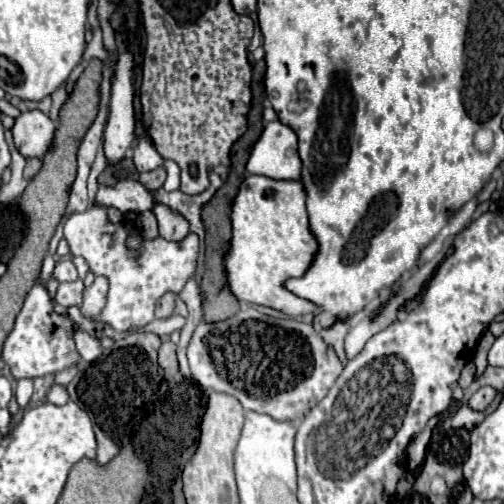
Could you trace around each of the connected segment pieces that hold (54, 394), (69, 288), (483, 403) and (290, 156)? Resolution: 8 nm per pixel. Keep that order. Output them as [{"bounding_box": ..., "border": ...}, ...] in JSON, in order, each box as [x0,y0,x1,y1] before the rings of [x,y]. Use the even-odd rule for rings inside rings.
[{"bounding_box":[45,384,69,406],"border":[[[51,384],[51,386],[49,386],[49,390],[47,390],[47,394],[45,394],[45,398],[47,398],[47,402],[57,404],[57,406],[67,404],[67,402],[69,402],[67,386],[63,386],[63,384]]]},{"bounding_box":[55,280,85,308],"border":[[[75,280],[75,282],[63,282],[59,286],[59,292],[55,296],[55,300],[63,306],[77,306],[81,308],[83,304],[83,290],[85,290],[85,284],[83,280]]]},{"bounding_box":[467,386,495,410],"border":[[[483,386],[483,388],[479,388],[479,390],[469,398],[467,406],[473,408],[473,410],[485,410],[485,408],[491,404],[493,396],[495,396],[495,388]]]},{"bounding_box":[247,120,301,180],"border":[[[279,120],[269,122],[253,146],[247,172],[269,176],[273,180],[301,180],[297,134]]]}]

